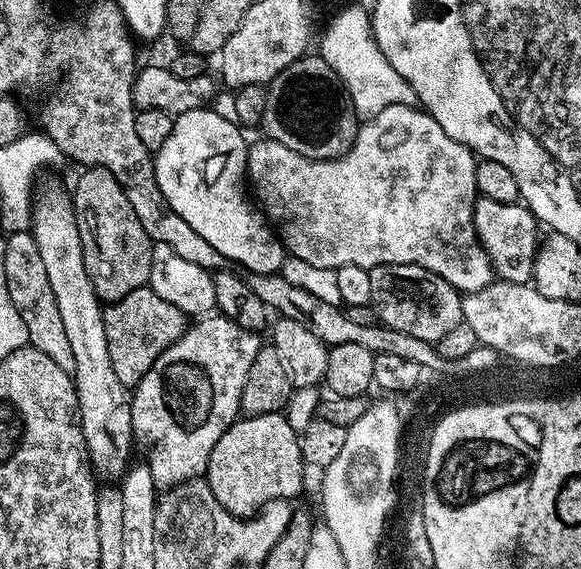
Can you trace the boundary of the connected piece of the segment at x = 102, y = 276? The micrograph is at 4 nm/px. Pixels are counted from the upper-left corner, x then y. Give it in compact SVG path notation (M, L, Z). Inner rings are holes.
M90 166L80 172L71 189L71 201L83 244L83 264L87 264L93 290L102 303L117 302L127 292L135 292L135 288L148 283L155 243L139 224L127 192L107 168Z

